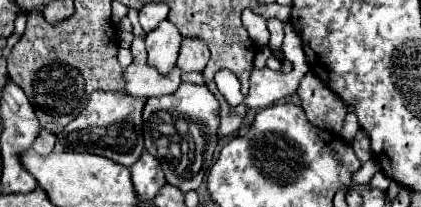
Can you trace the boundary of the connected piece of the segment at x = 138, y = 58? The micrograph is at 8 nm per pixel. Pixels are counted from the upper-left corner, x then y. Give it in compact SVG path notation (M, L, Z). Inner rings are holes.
M141 38L133 40L131 46L133 52L133 62L125 70L125 92L131 96L163 96L163 94L173 94L179 84L181 84L181 70L175 66L169 76L161 76L155 68L149 68L147 64L147 50Z

